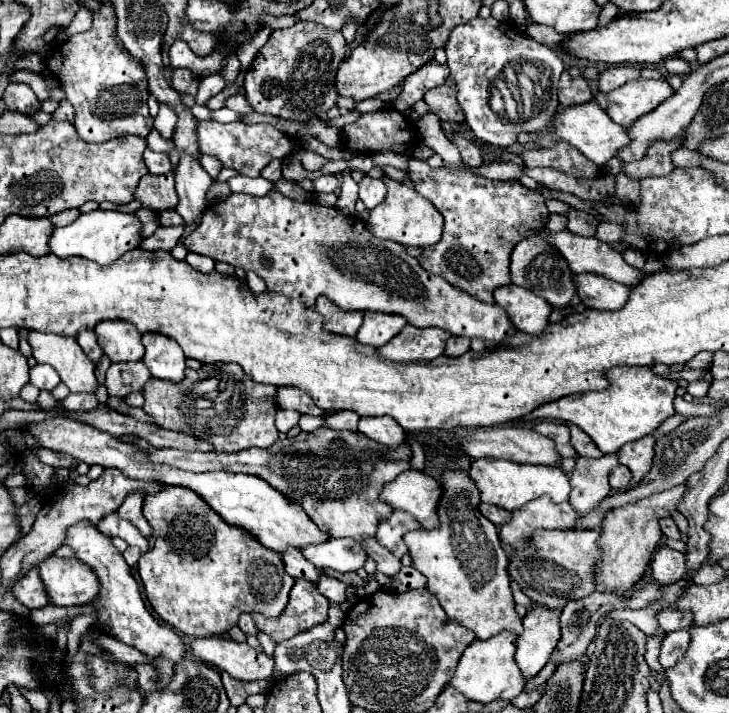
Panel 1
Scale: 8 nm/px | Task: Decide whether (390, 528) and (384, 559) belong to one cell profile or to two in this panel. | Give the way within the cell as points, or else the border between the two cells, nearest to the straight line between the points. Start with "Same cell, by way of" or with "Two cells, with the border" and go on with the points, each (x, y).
Two cells, with the border (375, 538), (382, 546), (384, 546), (384, 548), (387, 548), (390, 552), (392, 552), (394, 556), (397, 556), (400, 559)

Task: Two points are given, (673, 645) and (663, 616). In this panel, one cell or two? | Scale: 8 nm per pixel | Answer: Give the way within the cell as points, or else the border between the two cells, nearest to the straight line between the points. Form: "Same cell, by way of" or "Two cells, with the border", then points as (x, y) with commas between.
Two cells, with the border (665, 635), (670, 634), (670, 632), (687, 629)

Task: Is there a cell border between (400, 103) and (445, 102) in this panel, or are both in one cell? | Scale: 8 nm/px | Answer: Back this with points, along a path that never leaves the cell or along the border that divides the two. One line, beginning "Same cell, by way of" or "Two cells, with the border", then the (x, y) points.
Two cells, with the border (423, 99), (424, 94), (426, 94), (428, 90), (431, 90), (432, 88), (437, 88), (438, 86), (447, 83), (447, 81), (450, 78)

